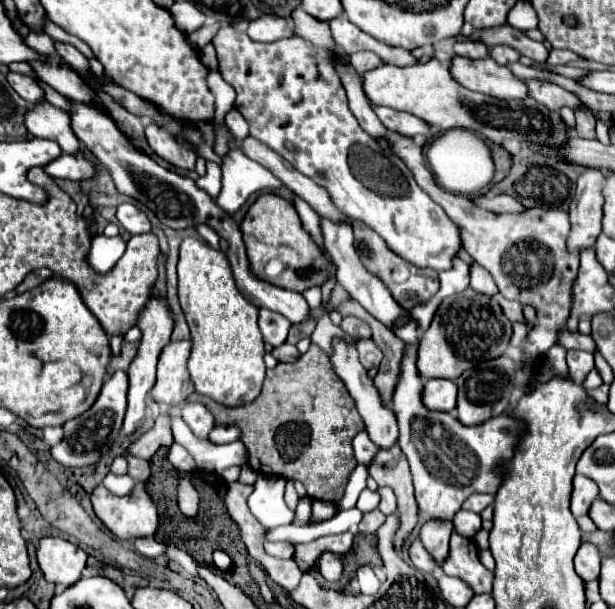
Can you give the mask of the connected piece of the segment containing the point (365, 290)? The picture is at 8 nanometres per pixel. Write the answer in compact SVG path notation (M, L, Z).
M322 219L322 233L324 233L324 245L336 263L338 285L342 285L350 293L352 299L356 299L372 317L376 317L380 323L384 323L406 345L416 343L420 337L420 327L416 327L416 323L412 323L412 319L406 319L404 325L398 325L398 321L404 319L404 315L408 315L408 311L404 311L404 307L398 307L396 299L392 299L392 295L388 295L388 287L384 287L384 283L380 283L380 279L376 279L376 275L372 275L370 271L364 271L364 265L360 263L360 257L356 255L356 249L354 249L352 227L336 225L328 219Z

